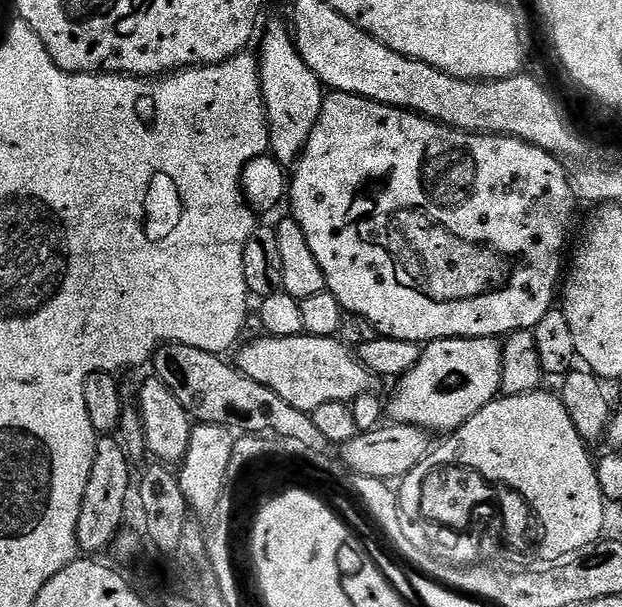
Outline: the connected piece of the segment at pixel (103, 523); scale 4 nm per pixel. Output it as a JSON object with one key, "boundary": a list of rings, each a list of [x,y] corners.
{"boundary":[[[104,436],[97,441],[94,464],[90,468],[90,480],[86,484],[86,492],[82,496],[82,504],[78,512],[78,528],[76,529],[76,544],[85,555],[96,556],[99,550],[107,551],[113,539],[116,538],[124,520],[120,517],[121,503],[129,487],[133,485],[134,474],[128,471],[130,459],[123,445],[115,437]]]}

